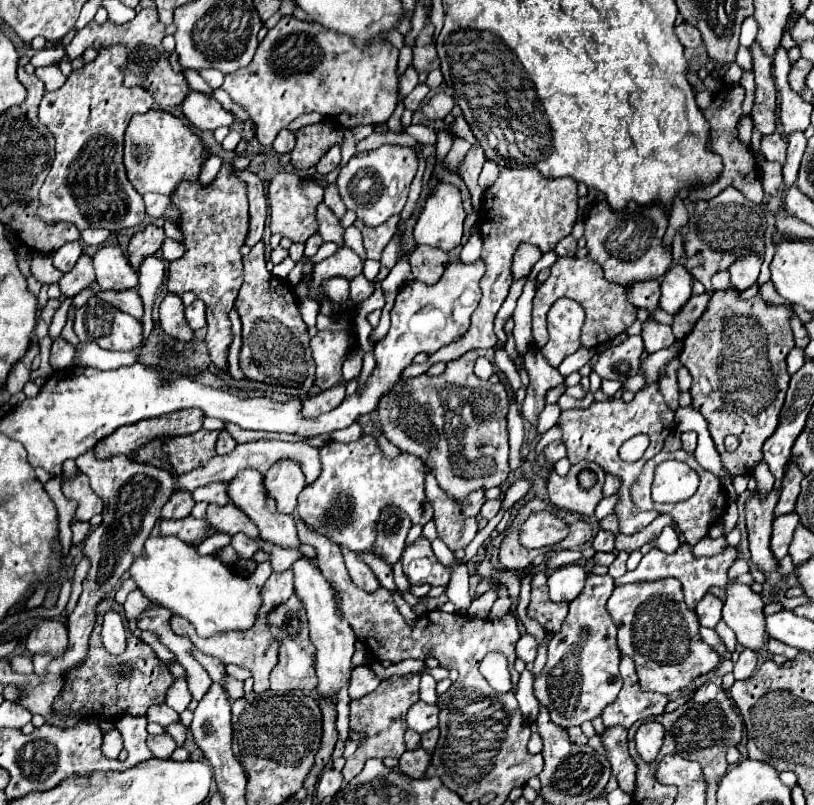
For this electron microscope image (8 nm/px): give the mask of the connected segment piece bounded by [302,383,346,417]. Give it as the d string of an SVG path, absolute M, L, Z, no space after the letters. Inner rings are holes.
M336 383L332 389L322 391L320 395L312 397L310 401L304 401L302 415L304 417L318 417L322 413L328 413L330 409L338 407L338 403L346 397L346 383Z

